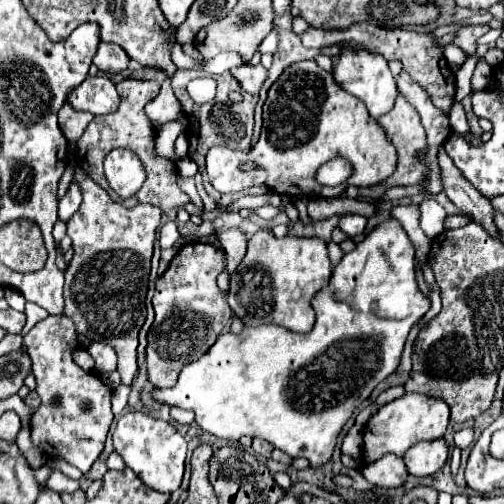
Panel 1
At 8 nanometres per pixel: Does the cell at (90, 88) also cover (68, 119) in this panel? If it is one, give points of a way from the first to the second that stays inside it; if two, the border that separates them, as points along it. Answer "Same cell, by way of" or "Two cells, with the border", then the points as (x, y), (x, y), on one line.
Two cells, with the border (68, 102), (70, 103), (70, 106), (75, 107), (75, 109), (79, 109), (79, 111), (88, 111), (89, 113), (92, 113), (94, 116)

